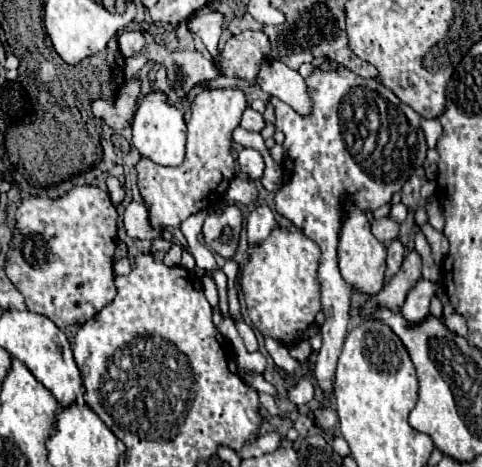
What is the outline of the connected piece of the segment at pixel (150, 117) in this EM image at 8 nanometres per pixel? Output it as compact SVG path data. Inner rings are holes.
M162 92L148 94L138 106L132 122L132 144L144 158L160 166L180 166L186 154L186 124L182 112L176 106L166 104L166 96Z

